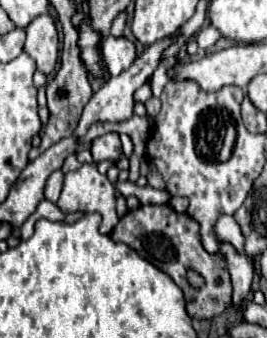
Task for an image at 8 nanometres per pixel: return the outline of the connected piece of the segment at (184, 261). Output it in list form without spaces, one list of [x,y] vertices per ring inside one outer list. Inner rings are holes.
[[[167,203],[165,205],[141,205],[139,209],[127,211],[127,215],[111,231],[111,239],[129,245],[143,259],[147,259],[149,263],[153,263],[155,267],[167,273],[177,283],[177,287],[185,293],[189,317],[195,317],[199,321],[213,319],[219,305],[223,305],[223,309],[229,307],[231,301],[227,299],[231,299],[233,295],[233,285],[231,285],[225,257],[221,255],[221,251],[207,253],[203,249],[199,225],[187,213],[177,213]],[[189,269],[193,269],[205,279],[203,287],[191,287],[191,283],[187,281]]]

